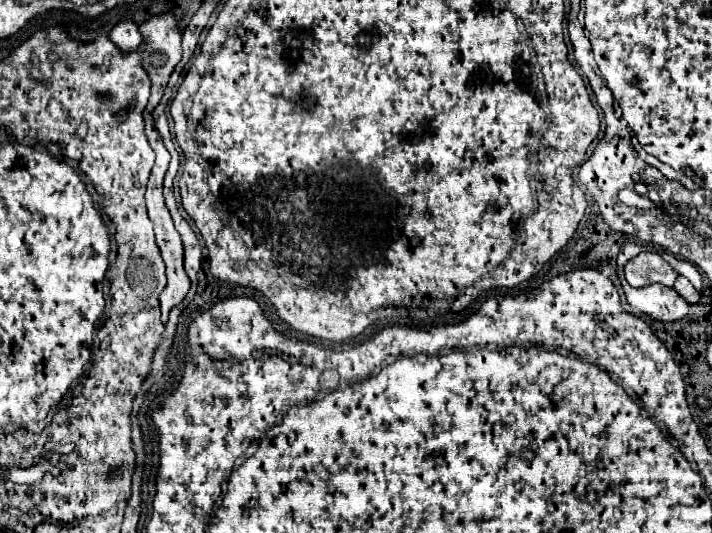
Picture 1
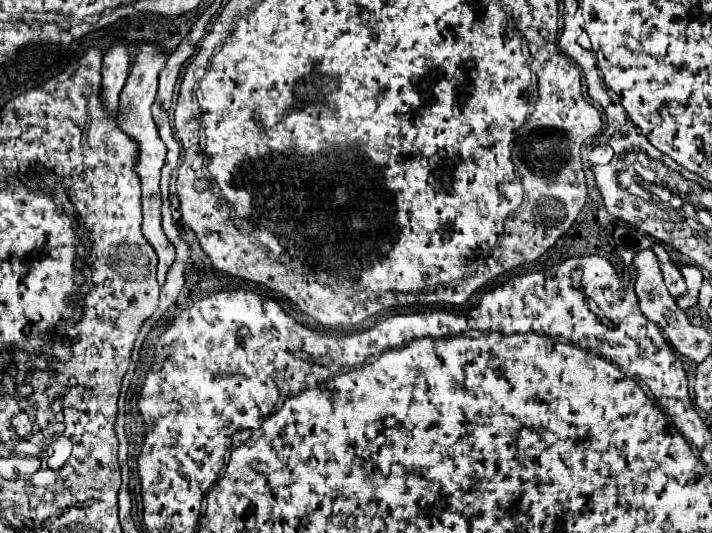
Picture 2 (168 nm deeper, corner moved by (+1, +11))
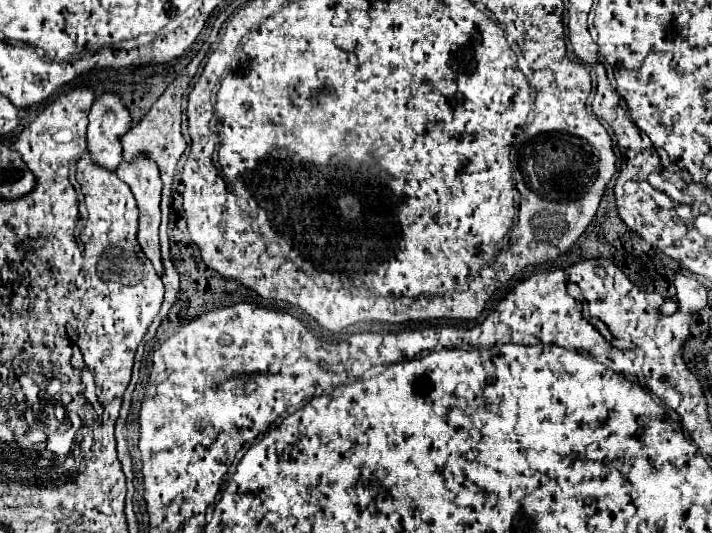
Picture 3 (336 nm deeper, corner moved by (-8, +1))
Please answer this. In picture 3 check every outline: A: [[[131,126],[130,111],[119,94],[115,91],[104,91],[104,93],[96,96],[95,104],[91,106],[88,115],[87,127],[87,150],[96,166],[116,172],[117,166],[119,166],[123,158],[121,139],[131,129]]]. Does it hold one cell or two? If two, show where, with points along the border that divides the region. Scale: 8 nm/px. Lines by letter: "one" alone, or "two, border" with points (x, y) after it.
A: one

